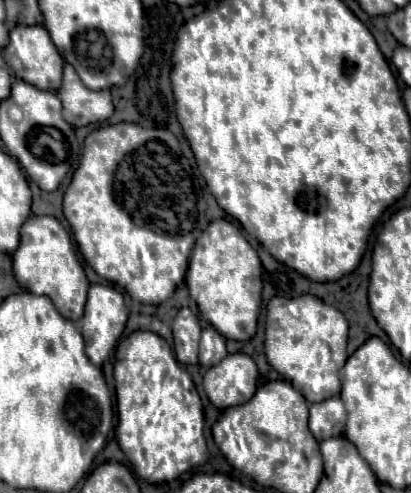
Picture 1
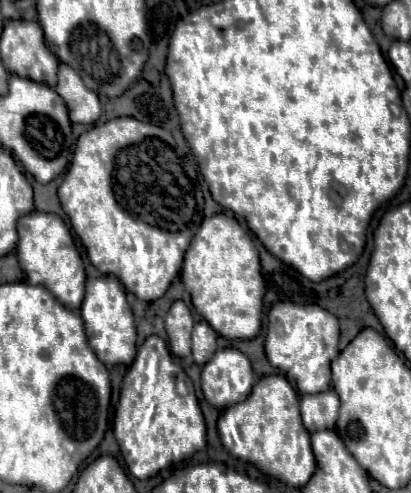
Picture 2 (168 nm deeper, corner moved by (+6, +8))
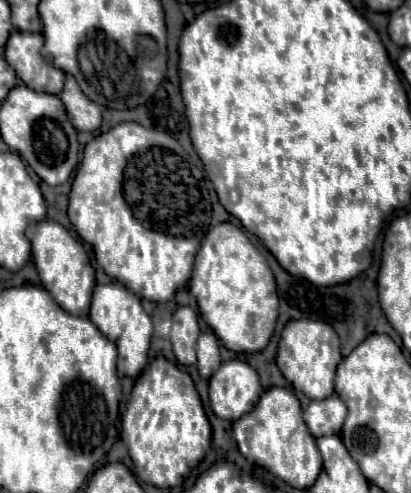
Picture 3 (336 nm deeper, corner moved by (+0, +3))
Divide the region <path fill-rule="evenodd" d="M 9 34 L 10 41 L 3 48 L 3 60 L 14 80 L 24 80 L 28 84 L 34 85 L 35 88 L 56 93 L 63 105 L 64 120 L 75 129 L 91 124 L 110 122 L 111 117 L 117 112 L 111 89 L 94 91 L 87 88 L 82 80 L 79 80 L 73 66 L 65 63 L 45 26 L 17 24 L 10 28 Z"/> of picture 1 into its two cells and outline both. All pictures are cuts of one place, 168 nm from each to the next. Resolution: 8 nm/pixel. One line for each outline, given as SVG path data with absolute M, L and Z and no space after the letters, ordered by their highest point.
M17 24L9 30L10 41L3 48L3 60L13 79L24 80L35 88L49 92L57 92L63 80L65 60L53 44L50 34L42 25Z
M68 63L63 66L61 88L55 93L63 105L64 120L75 129L96 123L106 124L117 112L111 89L90 90Z

